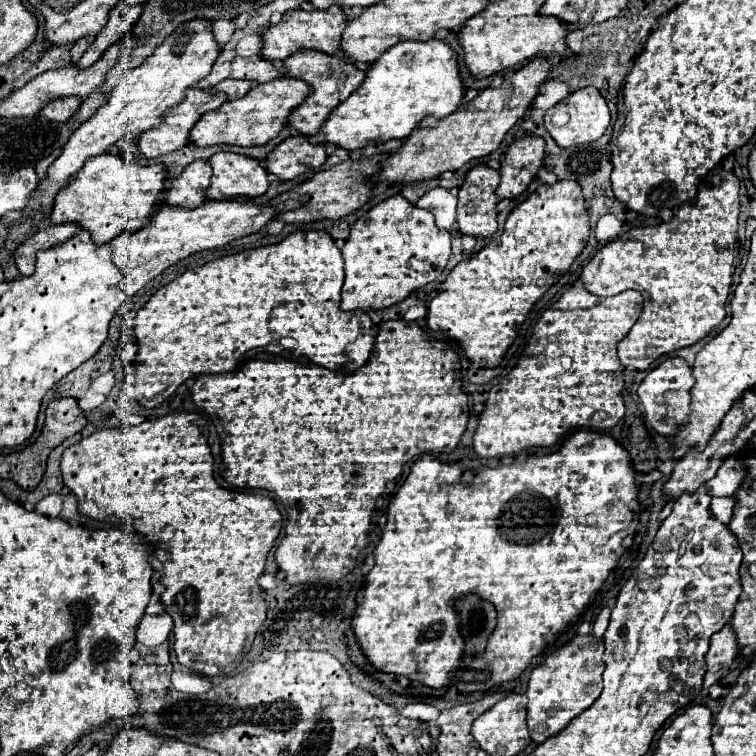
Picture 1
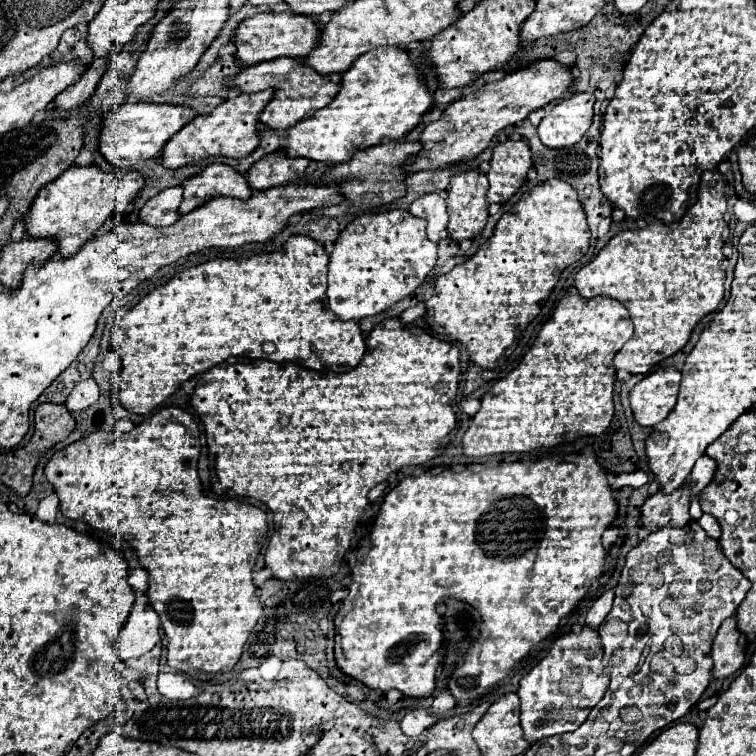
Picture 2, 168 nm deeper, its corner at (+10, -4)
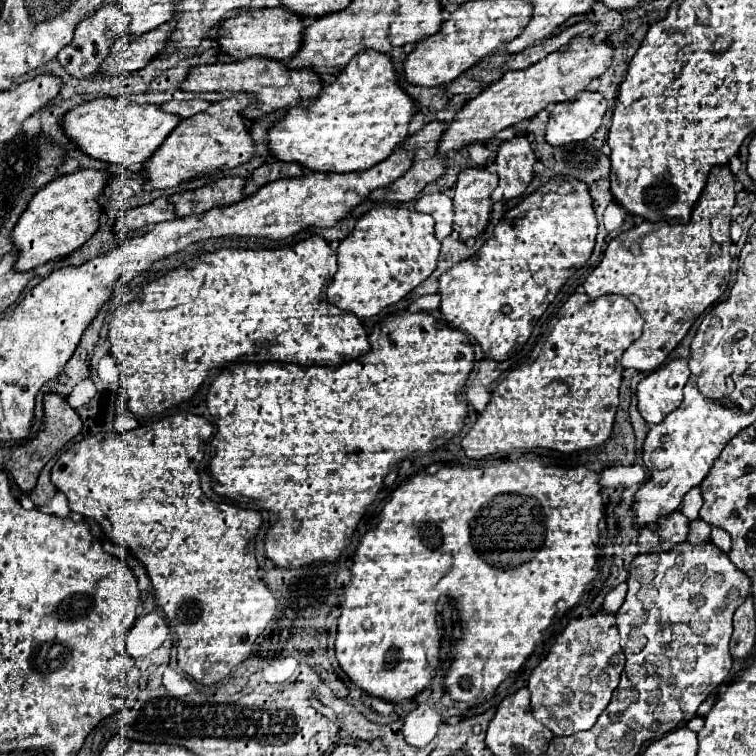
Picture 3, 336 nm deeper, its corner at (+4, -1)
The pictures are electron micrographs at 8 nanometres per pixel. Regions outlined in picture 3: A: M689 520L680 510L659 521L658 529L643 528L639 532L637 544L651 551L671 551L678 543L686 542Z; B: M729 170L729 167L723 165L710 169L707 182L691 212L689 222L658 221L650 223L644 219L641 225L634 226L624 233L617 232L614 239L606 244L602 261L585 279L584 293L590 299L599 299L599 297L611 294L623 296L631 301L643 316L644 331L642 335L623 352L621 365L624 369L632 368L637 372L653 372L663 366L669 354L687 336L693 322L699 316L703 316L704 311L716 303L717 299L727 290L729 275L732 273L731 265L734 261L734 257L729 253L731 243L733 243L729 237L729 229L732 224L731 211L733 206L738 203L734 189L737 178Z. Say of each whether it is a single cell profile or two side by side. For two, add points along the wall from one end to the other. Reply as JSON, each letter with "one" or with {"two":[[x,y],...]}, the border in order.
{"A":"one","B":"one"}

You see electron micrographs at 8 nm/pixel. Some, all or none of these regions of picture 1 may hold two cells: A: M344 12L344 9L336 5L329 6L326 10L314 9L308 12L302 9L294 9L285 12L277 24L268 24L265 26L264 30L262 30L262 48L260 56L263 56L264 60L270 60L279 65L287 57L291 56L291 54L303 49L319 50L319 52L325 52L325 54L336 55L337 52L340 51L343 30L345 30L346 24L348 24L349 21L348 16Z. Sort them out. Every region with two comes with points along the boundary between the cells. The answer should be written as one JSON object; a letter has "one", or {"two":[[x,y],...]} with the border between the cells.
{"A":"one"}

